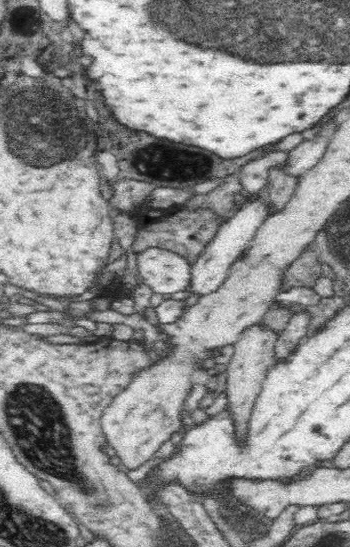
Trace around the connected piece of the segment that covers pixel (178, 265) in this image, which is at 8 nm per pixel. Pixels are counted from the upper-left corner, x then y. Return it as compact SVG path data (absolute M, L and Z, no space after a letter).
M148 248L136 253L139 276L147 286L159 294L187 291L192 279L192 265L183 255L161 249Z

